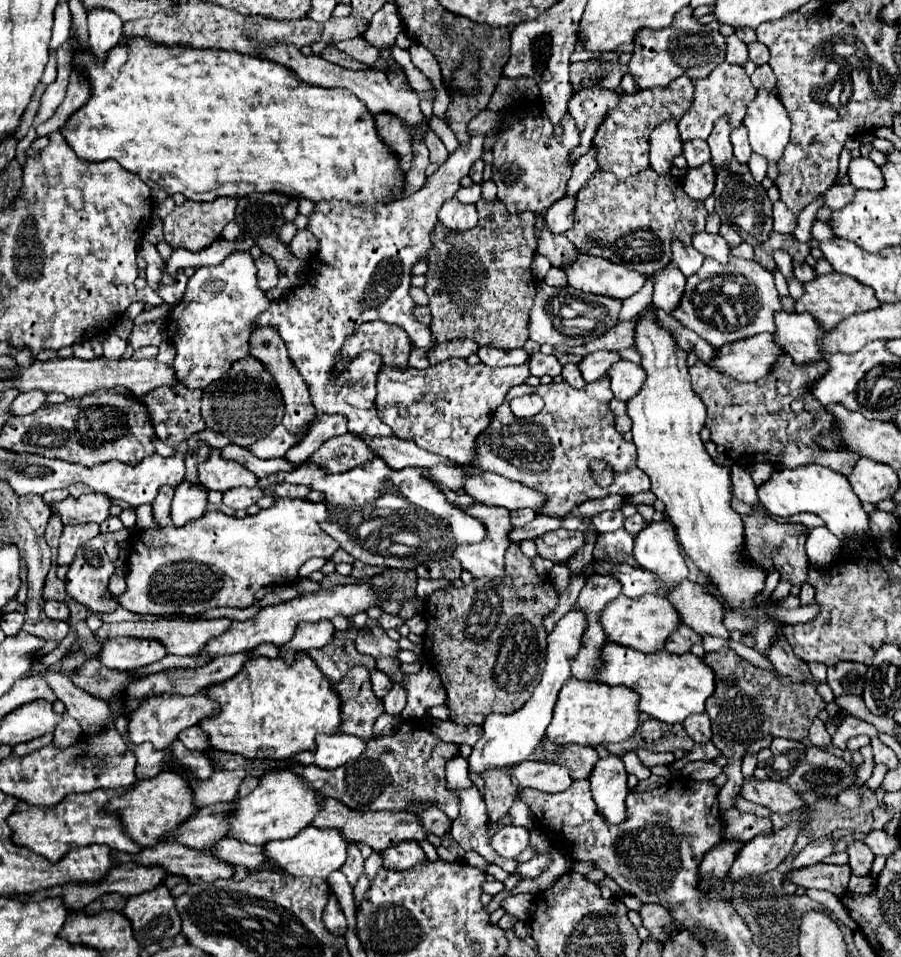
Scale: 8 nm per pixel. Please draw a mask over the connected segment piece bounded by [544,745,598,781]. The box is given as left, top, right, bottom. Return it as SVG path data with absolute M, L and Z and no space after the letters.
M564 745L564 747L558 747L556 753L544 753L544 755L548 755L548 761L552 763L560 763L568 767L570 777L574 781L586 779L598 761L596 751L582 745Z

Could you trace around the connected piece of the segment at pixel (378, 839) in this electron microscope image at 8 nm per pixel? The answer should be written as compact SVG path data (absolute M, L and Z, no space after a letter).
M324 799L324 805L320 807L318 815L312 819L314 827L318 829L338 829L340 835L344 835L346 841L352 843L368 843L374 851L384 851L396 843L402 841L422 841L428 835L424 833L424 829L420 827L418 819L414 813L386 813L386 811L368 811L368 813L360 813L360 811L352 811L348 809L344 803L336 801L336 799Z

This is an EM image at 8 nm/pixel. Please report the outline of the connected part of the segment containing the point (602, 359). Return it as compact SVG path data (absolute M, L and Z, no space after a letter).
M596 351L596 353L590 353L590 355L582 357L582 361L578 363L578 369L582 373L582 379L586 383L590 383L590 381L600 379L606 373L608 365L614 365L616 361L620 361L620 355L618 353Z

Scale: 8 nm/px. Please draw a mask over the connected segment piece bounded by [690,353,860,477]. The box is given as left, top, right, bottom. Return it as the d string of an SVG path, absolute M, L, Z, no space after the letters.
M784 353L776 359L770 373L754 383L732 381L730 377L724 377L722 373L710 369L702 361L698 361L698 365L694 365L694 367L690 367L690 375L692 375L692 391L704 401L704 405L708 409L706 427L710 429L710 439L716 445L722 445L726 449L726 455L734 463L740 463L744 467L750 467L754 463L764 463L764 461L772 463L772 465L782 465L782 467L800 467L800 465L816 463L816 465L834 469L836 473L848 477L848 473L852 473L852 465L860 459L860 455L856 455L856 453L824 453L824 449L820 449L816 445L816 441L812 441L812 437L816 433L824 433L824 431L828 433L828 425L832 425L832 417L828 417L828 413L824 413L824 405L820 405L808 393L808 385L816 377L824 375L826 369L828 369L828 363L822 359L814 361L814 363L806 363L806 365L796 365Z

